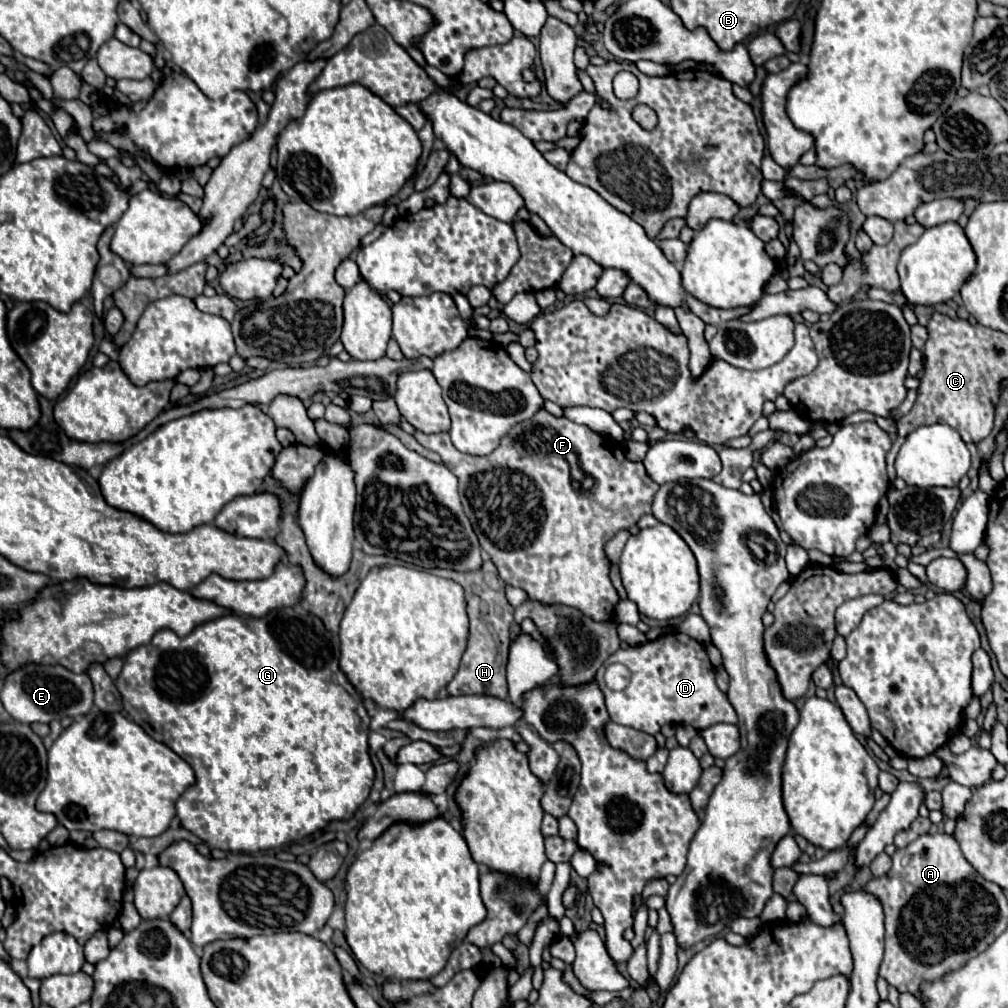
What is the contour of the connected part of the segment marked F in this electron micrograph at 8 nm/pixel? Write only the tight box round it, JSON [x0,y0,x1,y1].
[414,409,658,621]

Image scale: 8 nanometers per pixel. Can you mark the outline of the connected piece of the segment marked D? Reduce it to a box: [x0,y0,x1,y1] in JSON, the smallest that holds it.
[596,633,736,735]

